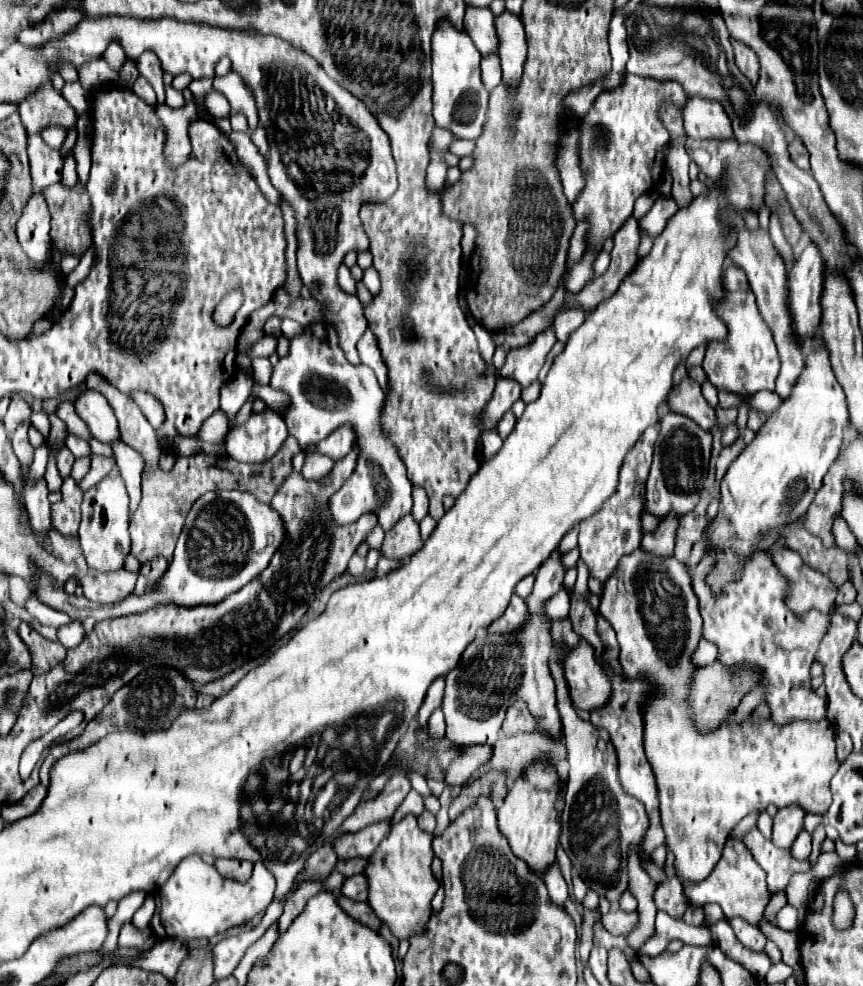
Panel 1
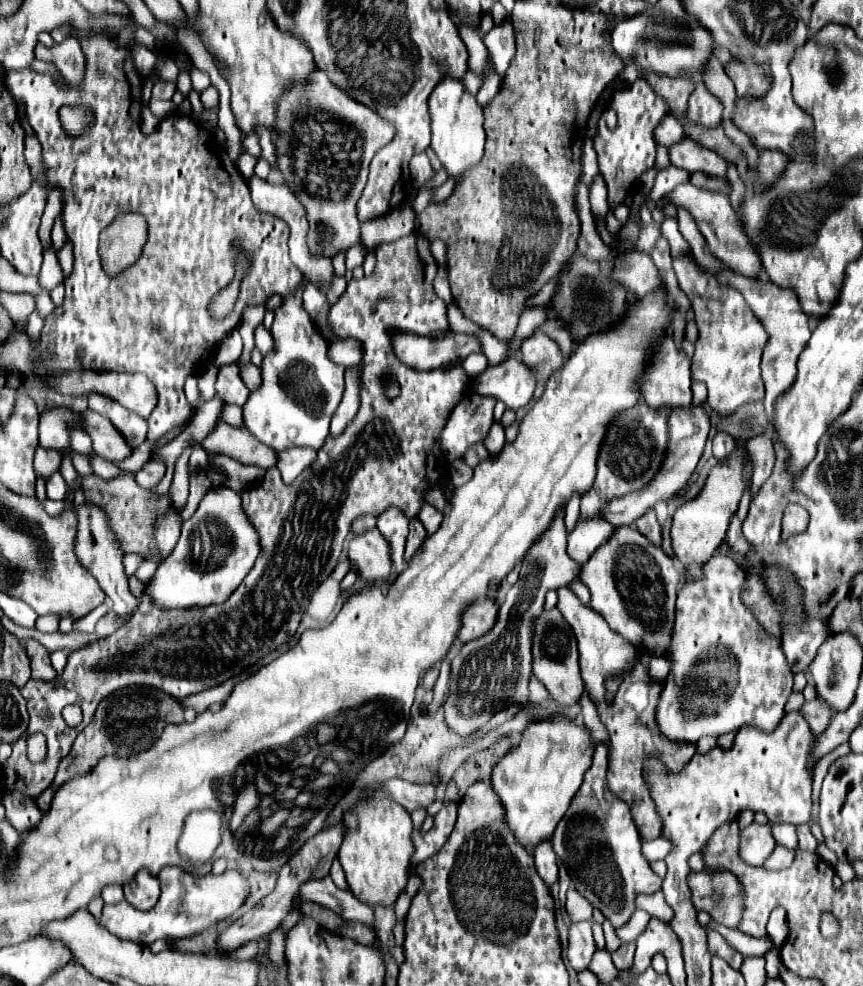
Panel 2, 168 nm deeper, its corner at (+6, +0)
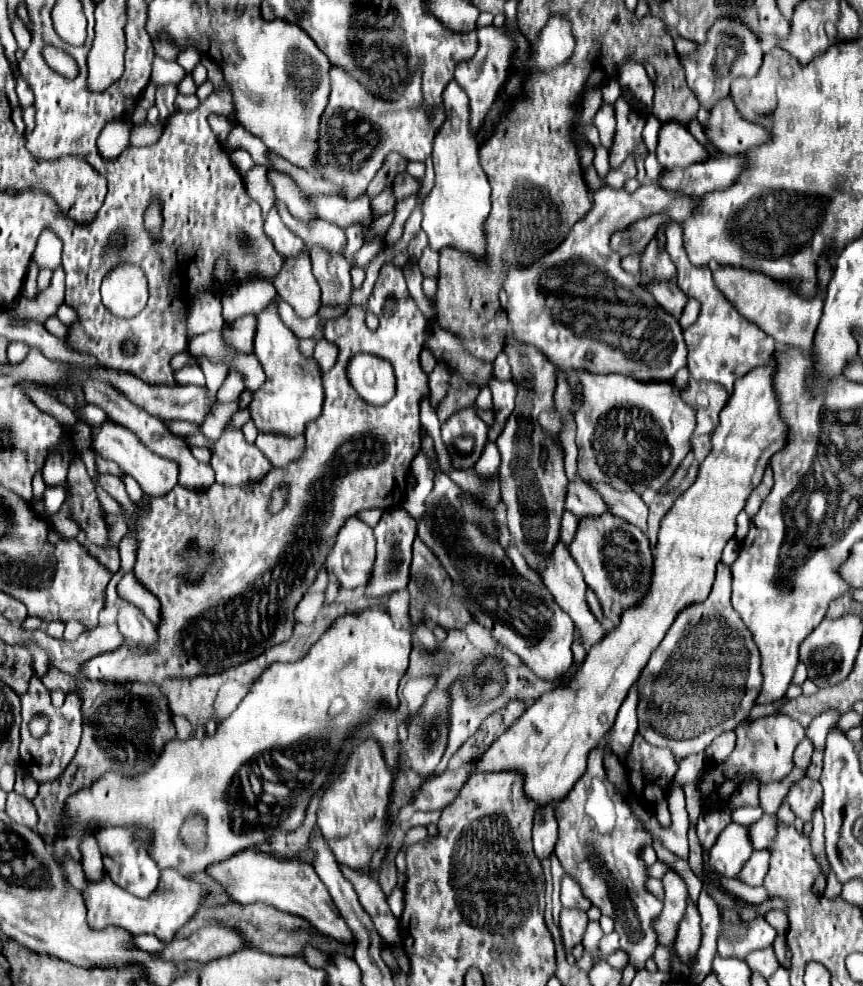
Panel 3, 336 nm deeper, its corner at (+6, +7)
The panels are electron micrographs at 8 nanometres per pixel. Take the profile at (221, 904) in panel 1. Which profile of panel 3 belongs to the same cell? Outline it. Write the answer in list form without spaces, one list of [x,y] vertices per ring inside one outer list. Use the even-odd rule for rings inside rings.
[[[165,870],[161,874],[161,882],[159,882],[157,890],[149,898],[133,900],[133,894],[119,888],[117,884],[113,884],[113,880],[107,874],[103,874],[103,878],[97,880],[97,882],[87,880],[83,900],[85,900],[85,906],[87,906],[89,928],[101,930],[101,928],[107,928],[107,926],[115,926],[115,928],[127,930],[133,936],[153,934],[159,940],[163,940],[165,944],[169,944],[171,938],[175,936],[175,932],[183,924],[187,924],[193,918],[193,914],[199,910],[203,894],[205,894],[205,888],[199,886],[197,882],[185,880],[185,876],[181,876],[179,872]]]

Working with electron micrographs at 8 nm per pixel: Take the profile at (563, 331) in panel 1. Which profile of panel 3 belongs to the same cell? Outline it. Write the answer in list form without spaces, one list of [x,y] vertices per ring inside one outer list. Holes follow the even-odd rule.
[[[501,352],[495,362],[493,362],[493,372],[491,372],[491,378],[497,378],[497,380],[509,380],[511,378],[511,368],[507,364],[507,356]]]

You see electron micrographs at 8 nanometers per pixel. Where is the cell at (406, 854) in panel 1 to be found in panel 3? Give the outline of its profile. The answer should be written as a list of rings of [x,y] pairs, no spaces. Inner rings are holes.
[[[365,740],[353,748],[349,760],[339,778],[325,790],[319,810],[317,824],[333,850],[337,862],[359,870],[371,862],[371,856],[383,844],[387,836],[387,804],[391,792],[391,772],[383,758],[381,746],[375,740]]]

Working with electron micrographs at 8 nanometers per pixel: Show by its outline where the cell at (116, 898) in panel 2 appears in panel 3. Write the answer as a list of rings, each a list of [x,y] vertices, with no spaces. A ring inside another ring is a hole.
[[[93,836],[86,837],[81,845],[81,865],[86,876],[92,880],[100,880],[103,876],[103,861],[97,840]]]

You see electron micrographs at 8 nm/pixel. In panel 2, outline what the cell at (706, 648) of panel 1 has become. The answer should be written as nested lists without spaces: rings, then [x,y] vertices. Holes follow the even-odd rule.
[[[651,657],[649,663],[647,663],[649,673],[653,673],[655,679],[663,679],[663,677],[667,677],[669,671],[671,671],[671,669],[669,669],[671,665],[673,665],[673,663],[671,663],[669,657]]]

